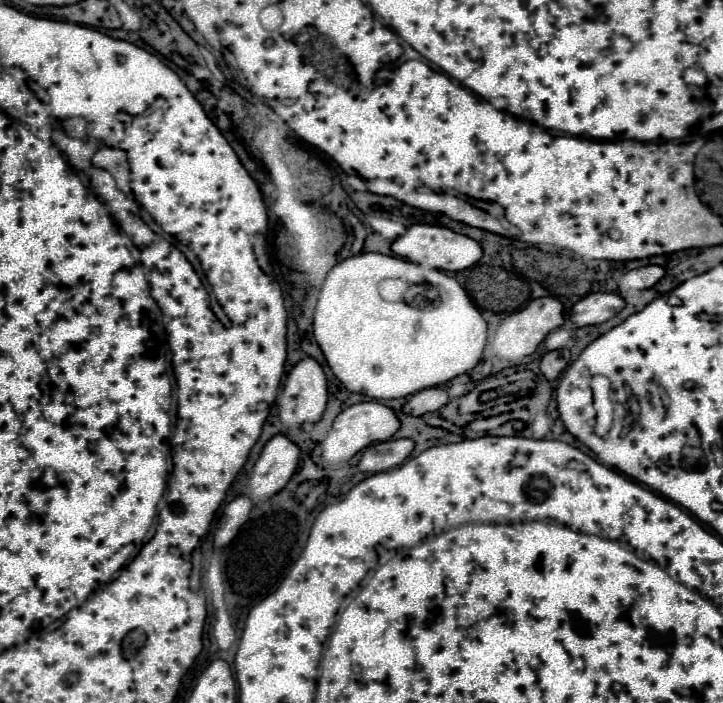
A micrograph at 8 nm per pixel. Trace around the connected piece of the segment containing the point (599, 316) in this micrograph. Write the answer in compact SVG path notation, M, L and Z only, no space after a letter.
M593 292L585 298L581 298L571 308L571 320L575 326L589 326L589 324L603 324L615 314L619 314L625 306L625 300L611 292Z

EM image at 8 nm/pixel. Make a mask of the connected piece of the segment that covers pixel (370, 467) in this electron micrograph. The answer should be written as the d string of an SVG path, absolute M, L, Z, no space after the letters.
M407 438L385 440L379 444L373 444L371 448L367 448L363 452L359 470L369 472L369 474L391 470L391 468L403 464L411 452L413 452L413 440L407 440Z

